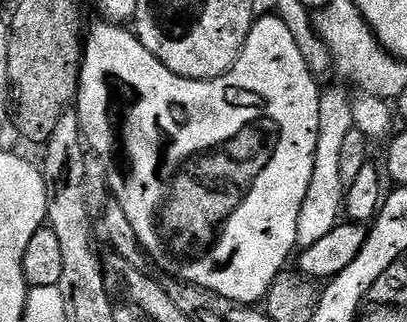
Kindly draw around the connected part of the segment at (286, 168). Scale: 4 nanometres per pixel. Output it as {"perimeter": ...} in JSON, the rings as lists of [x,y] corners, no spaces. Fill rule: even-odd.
{"perimeter":[[[277,16],[271,18],[257,17],[253,21],[250,28],[250,36],[246,40],[246,44],[242,48],[242,52],[238,56],[238,60],[231,66],[227,74],[223,74],[220,78],[214,78],[206,82],[199,82],[193,78],[183,78],[174,72],[170,72],[170,68],[166,68],[166,64],[162,64],[156,59],[152,53],[140,43],[140,39],[136,37],[131,29],[125,28],[120,24],[113,24],[107,20],[100,20],[96,27],[89,29],[86,34],[84,43],[84,62],[80,65],[80,92],[76,96],[74,103],[74,113],[80,117],[80,127],[84,133],[84,141],[87,149],[93,155],[101,158],[108,165],[108,181],[110,183],[111,193],[114,195],[115,201],[122,208],[122,212],[126,212],[126,220],[130,220],[130,228],[134,228],[134,236],[138,236],[138,244],[140,248],[147,252],[149,259],[160,270],[172,274],[173,279],[179,280],[181,283],[197,286],[203,290],[222,296],[231,302],[239,302],[241,306],[252,306],[253,304],[263,303],[264,298],[268,295],[268,289],[271,288],[273,280],[279,276],[285,269],[284,266],[291,256],[292,250],[297,249],[296,237],[298,236],[298,212],[302,212],[302,200],[306,200],[306,188],[310,188],[310,176],[314,176],[314,148],[318,148],[318,112],[320,111],[320,96],[322,87],[318,78],[312,74],[310,68],[307,67],[306,60],[302,58],[302,53],[298,52],[298,47],[294,42],[293,33],[286,28],[286,24]]]}

